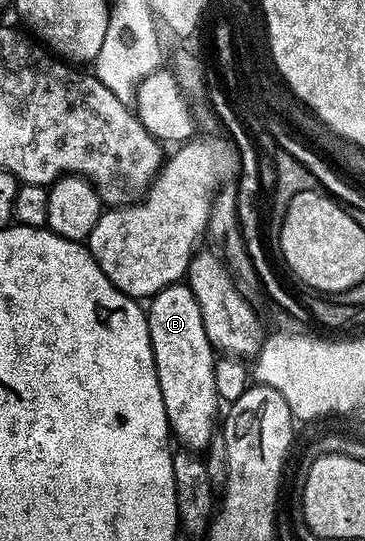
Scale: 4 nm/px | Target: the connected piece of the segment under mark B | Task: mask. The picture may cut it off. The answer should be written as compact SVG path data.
M186 283L171 284L168 288L162 288L156 296L150 297L146 314L147 325L151 331L151 345L155 355L155 369L161 386L161 398L165 402L165 414L170 435L174 439L176 436L183 443L180 445L184 449L202 453L210 445L212 436L216 435L217 421L221 416L221 408L219 412L221 401L217 394L217 382L215 381L217 353L205 334L197 298Z

